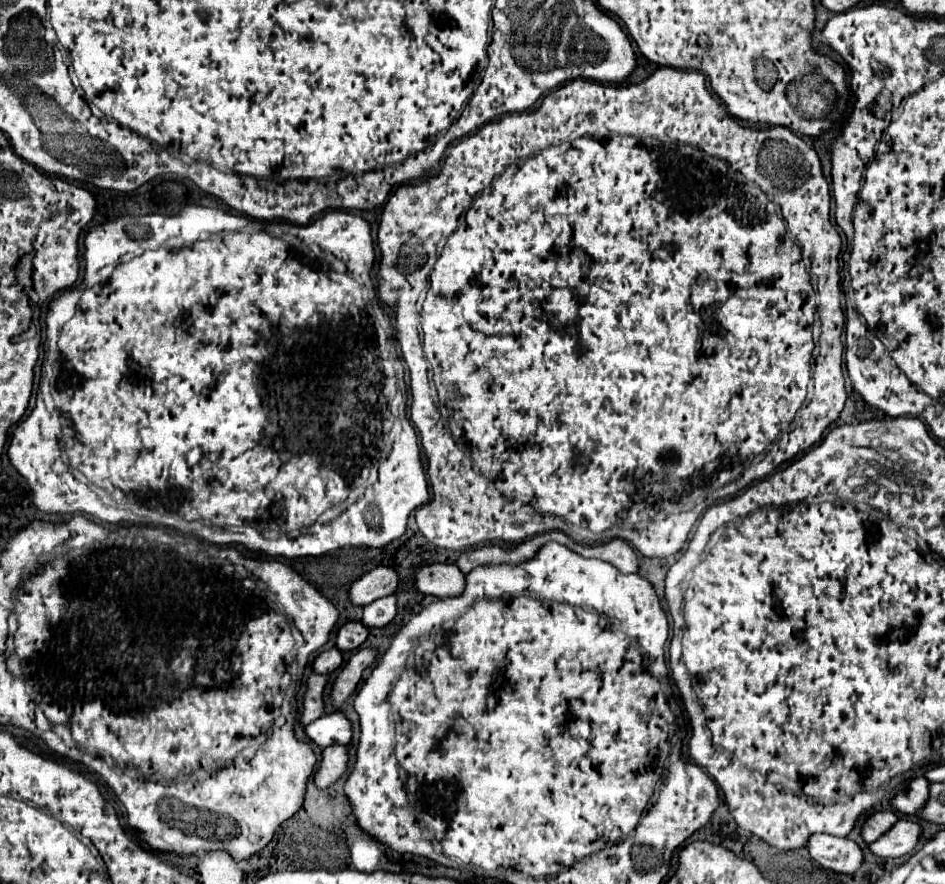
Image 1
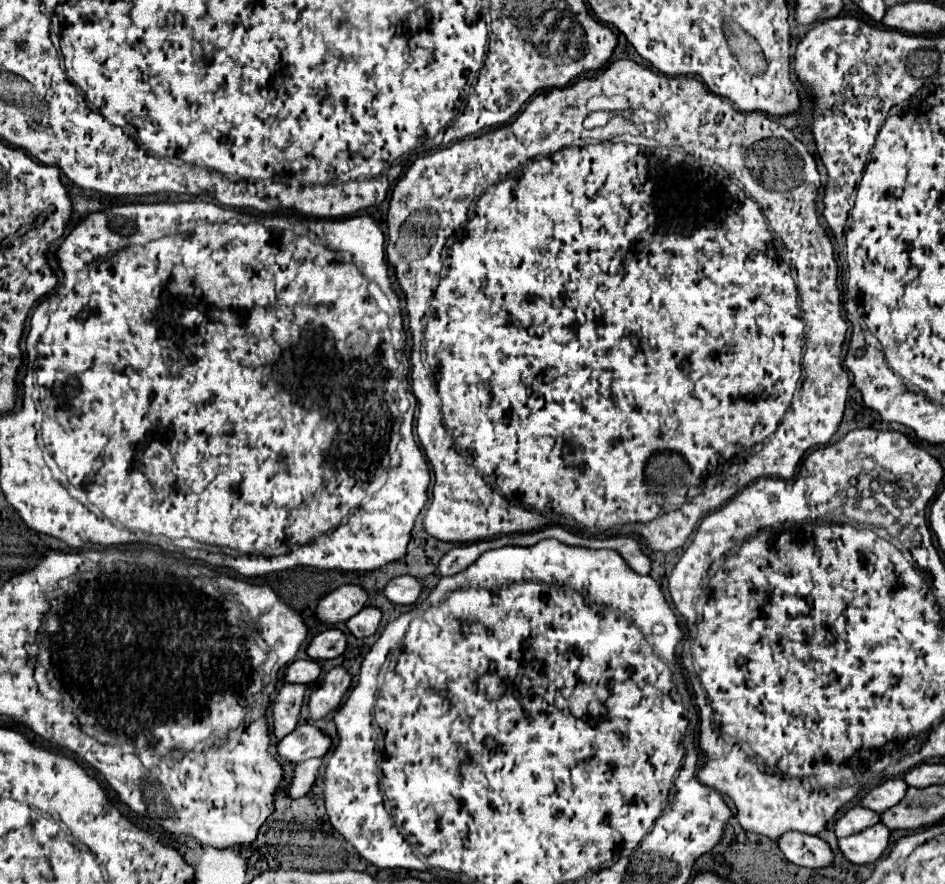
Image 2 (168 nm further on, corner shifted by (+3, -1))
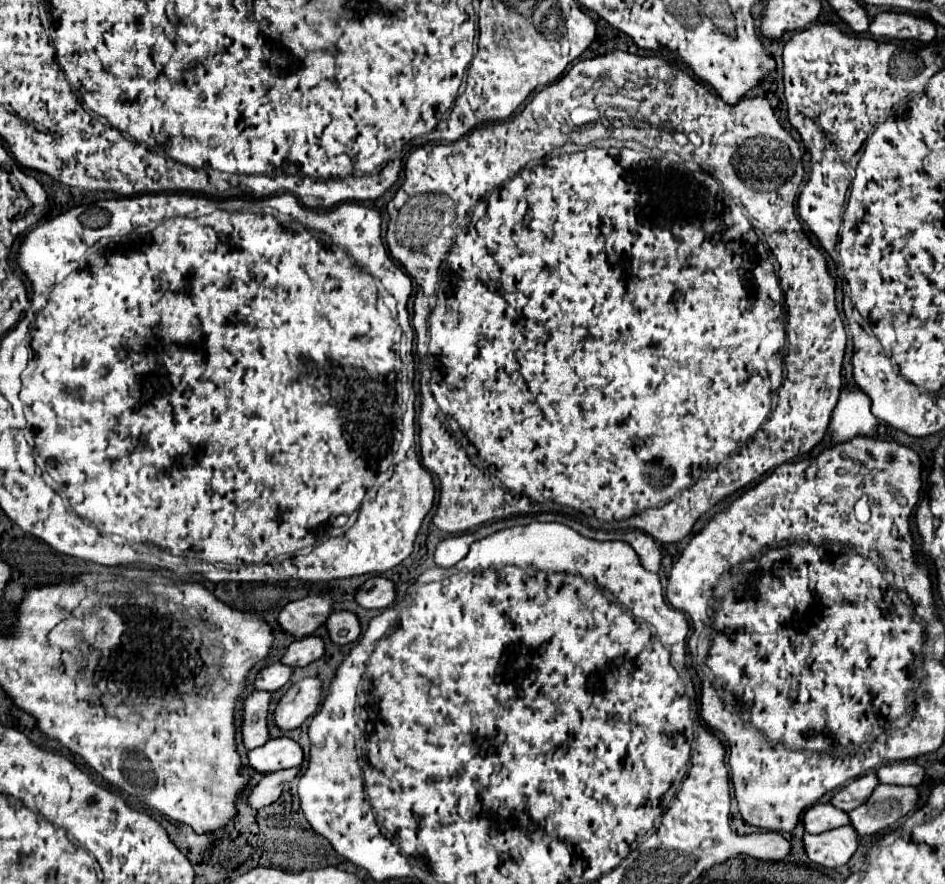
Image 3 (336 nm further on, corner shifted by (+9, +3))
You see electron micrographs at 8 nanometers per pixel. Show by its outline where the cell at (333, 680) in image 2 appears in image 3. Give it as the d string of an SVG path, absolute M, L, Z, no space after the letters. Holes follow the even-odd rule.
M304 678L292 684L280 698L272 722L282 732L294 730L318 710L320 700L322 700L322 682L318 678Z

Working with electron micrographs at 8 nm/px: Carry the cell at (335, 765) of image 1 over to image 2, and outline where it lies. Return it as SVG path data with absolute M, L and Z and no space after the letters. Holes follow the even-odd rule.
M310 758L310 760L296 764L294 774L292 774L292 786L288 788L288 796L290 798L306 796L316 782L320 766L322 766L322 758Z

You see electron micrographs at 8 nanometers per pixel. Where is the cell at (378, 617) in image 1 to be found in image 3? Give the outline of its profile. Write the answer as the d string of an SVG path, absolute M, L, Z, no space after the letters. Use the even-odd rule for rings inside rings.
M332 612L324 626L334 644L350 644L360 636L360 622L352 612Z

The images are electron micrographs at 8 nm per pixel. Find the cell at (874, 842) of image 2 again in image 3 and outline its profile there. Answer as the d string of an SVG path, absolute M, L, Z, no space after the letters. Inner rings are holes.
M850 826L834 828L822 834L804 834L806 856L820 866L836 868L848 862L858 848L858 838Z

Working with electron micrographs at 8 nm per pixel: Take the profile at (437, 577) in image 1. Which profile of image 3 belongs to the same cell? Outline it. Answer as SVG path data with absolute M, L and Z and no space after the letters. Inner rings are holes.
M384 576L368 578L354 594L356 604L366 610L384 610L394 602L394 598L394 584Z

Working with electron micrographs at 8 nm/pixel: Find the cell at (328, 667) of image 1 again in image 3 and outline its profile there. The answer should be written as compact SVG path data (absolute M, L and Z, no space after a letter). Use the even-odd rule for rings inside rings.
M270 664L258 672L258 676L254 680L254 690L276 692L278 688L282 688L288 682L290 674L292 674L292 670L284 668L284 664Z

